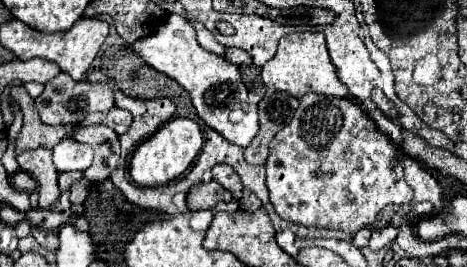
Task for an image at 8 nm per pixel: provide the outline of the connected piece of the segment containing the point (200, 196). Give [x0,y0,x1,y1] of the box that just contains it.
[187,180,233,210]

